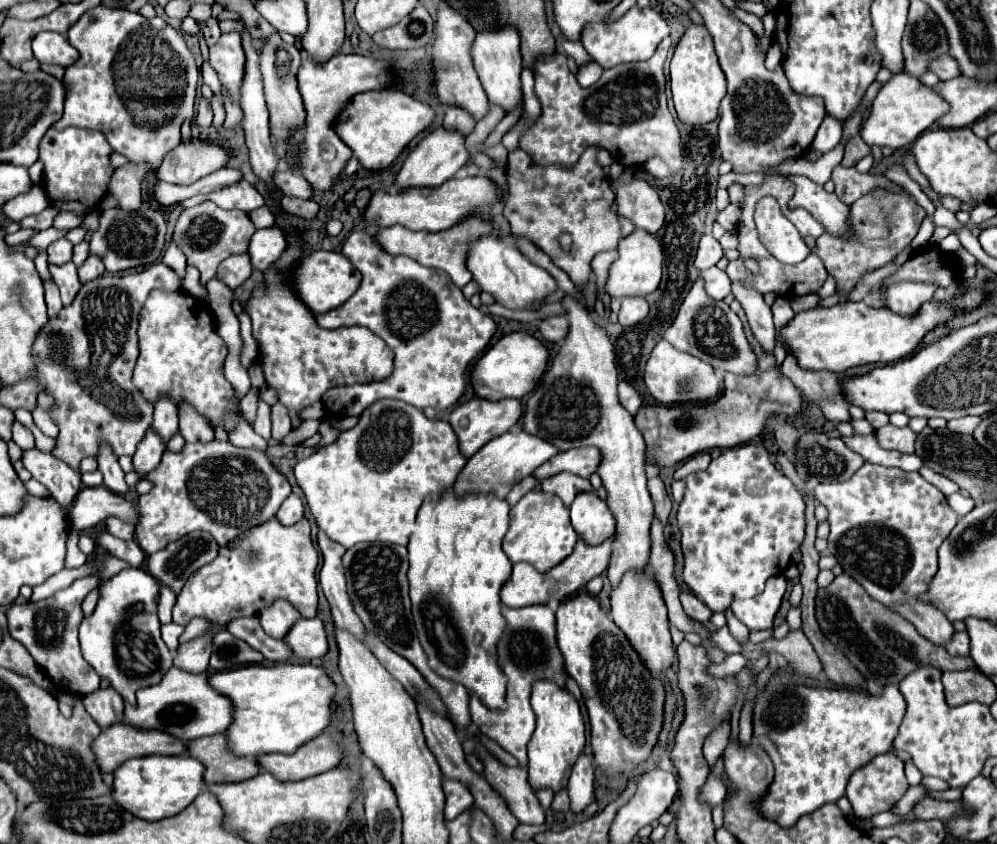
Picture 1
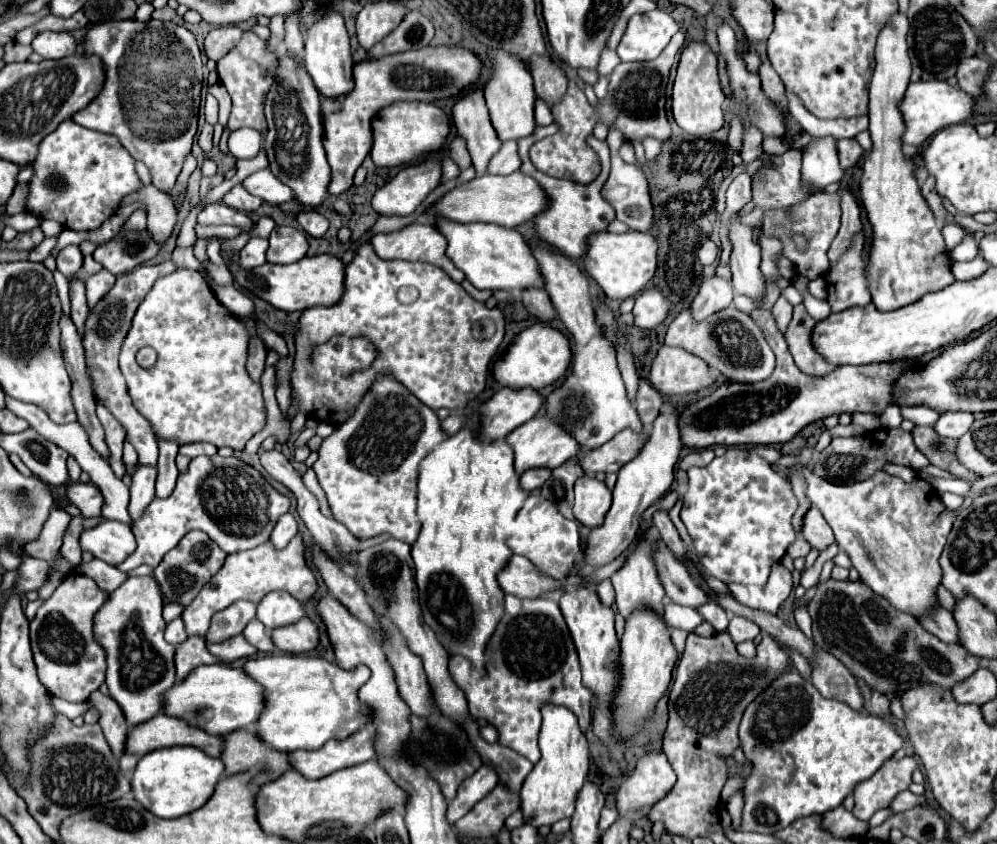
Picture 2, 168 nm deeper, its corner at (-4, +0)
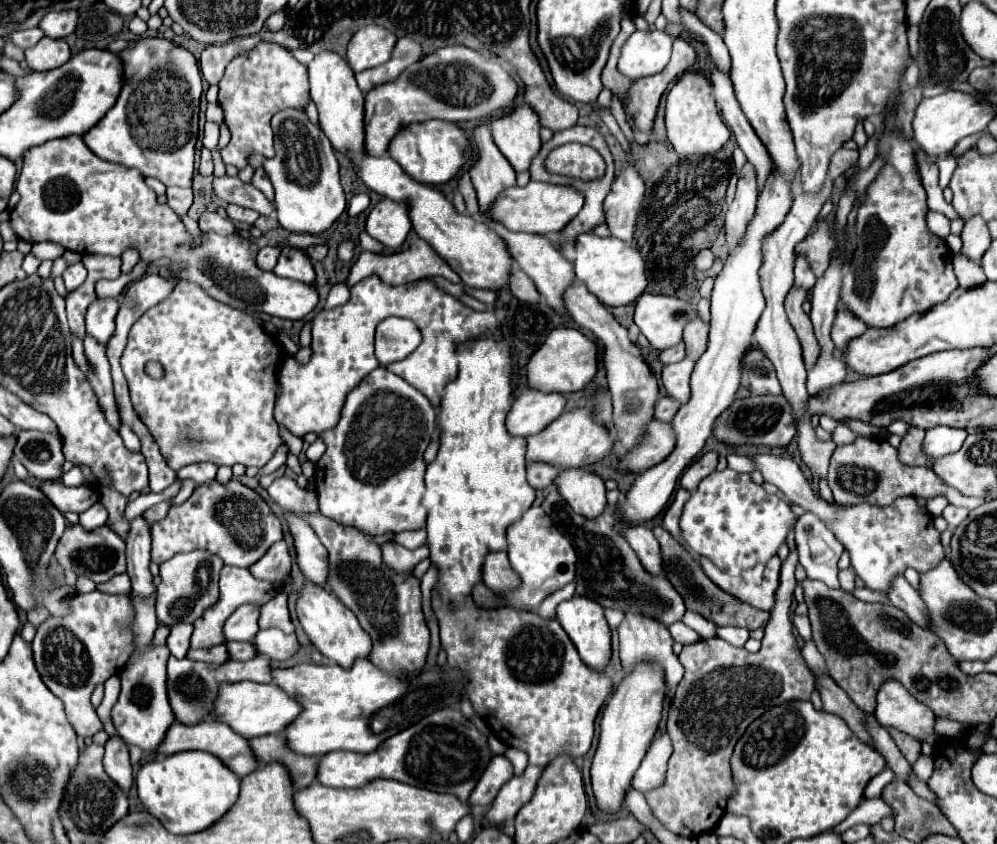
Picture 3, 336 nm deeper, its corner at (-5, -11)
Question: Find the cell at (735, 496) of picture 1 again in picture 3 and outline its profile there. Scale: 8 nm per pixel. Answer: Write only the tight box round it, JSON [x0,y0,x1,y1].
[680,467,796,585]

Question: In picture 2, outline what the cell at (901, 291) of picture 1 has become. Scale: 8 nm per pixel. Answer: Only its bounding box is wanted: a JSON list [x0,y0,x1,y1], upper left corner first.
[859,14,955,312]

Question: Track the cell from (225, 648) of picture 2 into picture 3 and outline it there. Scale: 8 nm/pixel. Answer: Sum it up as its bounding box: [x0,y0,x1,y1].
[188,645,230,665]

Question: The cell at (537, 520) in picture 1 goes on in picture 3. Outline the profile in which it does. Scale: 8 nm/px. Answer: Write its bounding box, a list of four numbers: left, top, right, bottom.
[502,507,576,609]

